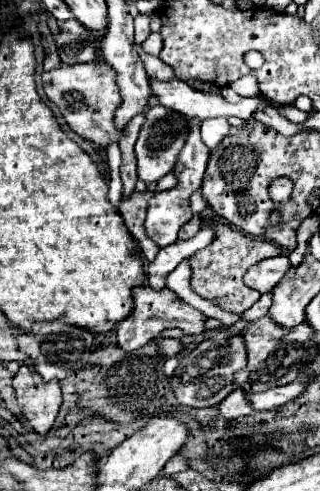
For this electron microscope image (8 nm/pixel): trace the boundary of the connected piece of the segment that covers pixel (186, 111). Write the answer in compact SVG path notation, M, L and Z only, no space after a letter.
M173 79L169 83L165 81L151 81L151 89L155 95L159 95L159 103L173 109L181 111L187 117L197 117L209 119L214 117L228 118L236 116L243 120L250 120L260 103L259 97L244 98L237 104L225 103L221 94L205 93L189 87L181 79Z

